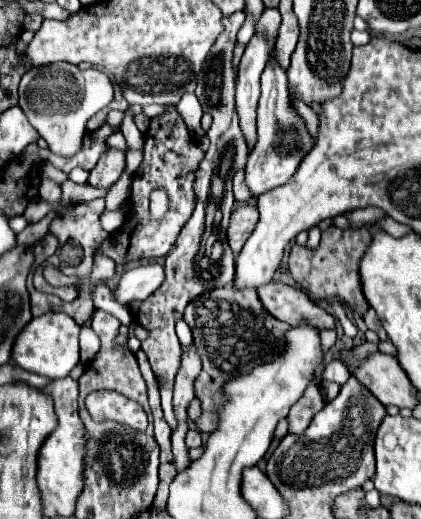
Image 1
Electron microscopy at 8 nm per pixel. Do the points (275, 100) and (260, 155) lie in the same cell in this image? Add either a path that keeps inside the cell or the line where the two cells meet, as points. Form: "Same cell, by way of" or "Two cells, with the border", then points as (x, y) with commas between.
Same cell, by way of (269, 126)

